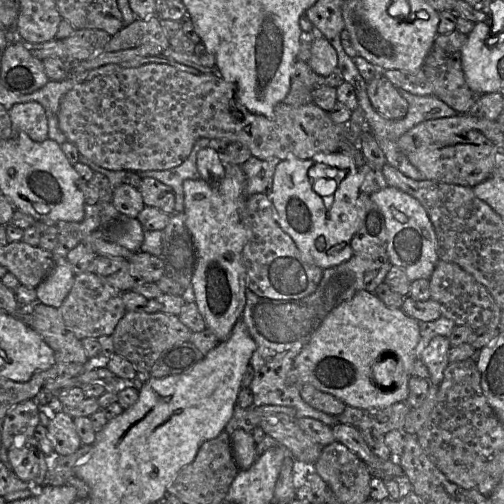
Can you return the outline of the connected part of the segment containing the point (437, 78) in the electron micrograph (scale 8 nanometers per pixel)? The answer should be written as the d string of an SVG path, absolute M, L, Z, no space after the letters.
M458 30L447 34L438 34L421 68L433 87L433 95L448 104L459 114L468 113L477 96L480 95L469 88L462 69L461 49L466 39L467 35Z

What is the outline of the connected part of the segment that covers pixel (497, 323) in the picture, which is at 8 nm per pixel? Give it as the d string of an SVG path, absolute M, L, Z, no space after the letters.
M440 261L430 278L431 299L440 305L442 315L453 320L456 325L497 328L502 326L502 310L497 305L487 288L459 265Z

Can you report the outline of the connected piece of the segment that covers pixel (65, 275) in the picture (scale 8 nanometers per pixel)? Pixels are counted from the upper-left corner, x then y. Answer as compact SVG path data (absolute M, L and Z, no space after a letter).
M54 256L54 259L54 268L35 290L38 301L59 308L73 286L75 273L66 257Z

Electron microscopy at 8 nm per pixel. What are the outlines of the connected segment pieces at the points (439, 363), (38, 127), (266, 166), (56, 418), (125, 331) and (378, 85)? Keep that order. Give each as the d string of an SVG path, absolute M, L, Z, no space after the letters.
M435 336L423 349L421 359L429 370L429 384L439 386L443 380L444 371L449 365L448 354L451 348L448 337Z
M17 103L8 112L12 121L12 133L23 131L35 142L43 142L49 138L48 116L40 103Z
M251 156L241 167L246 177L245 197L258 193L268 193L273 184L273 176L279 159L262 160Z
M54 412L46 426L53 450L59 455L70 455L76 452L83 444L77 434L73 418L64 412Z
M127 311L118 322L111 337L115 353L129 360L139 376L146 376L164 351L176 344L188 342L192 333L176 315L162 311L155 313Z
M384 75L367 82L367 95L374 109L388 119L403 118L408 111L407 101Z

